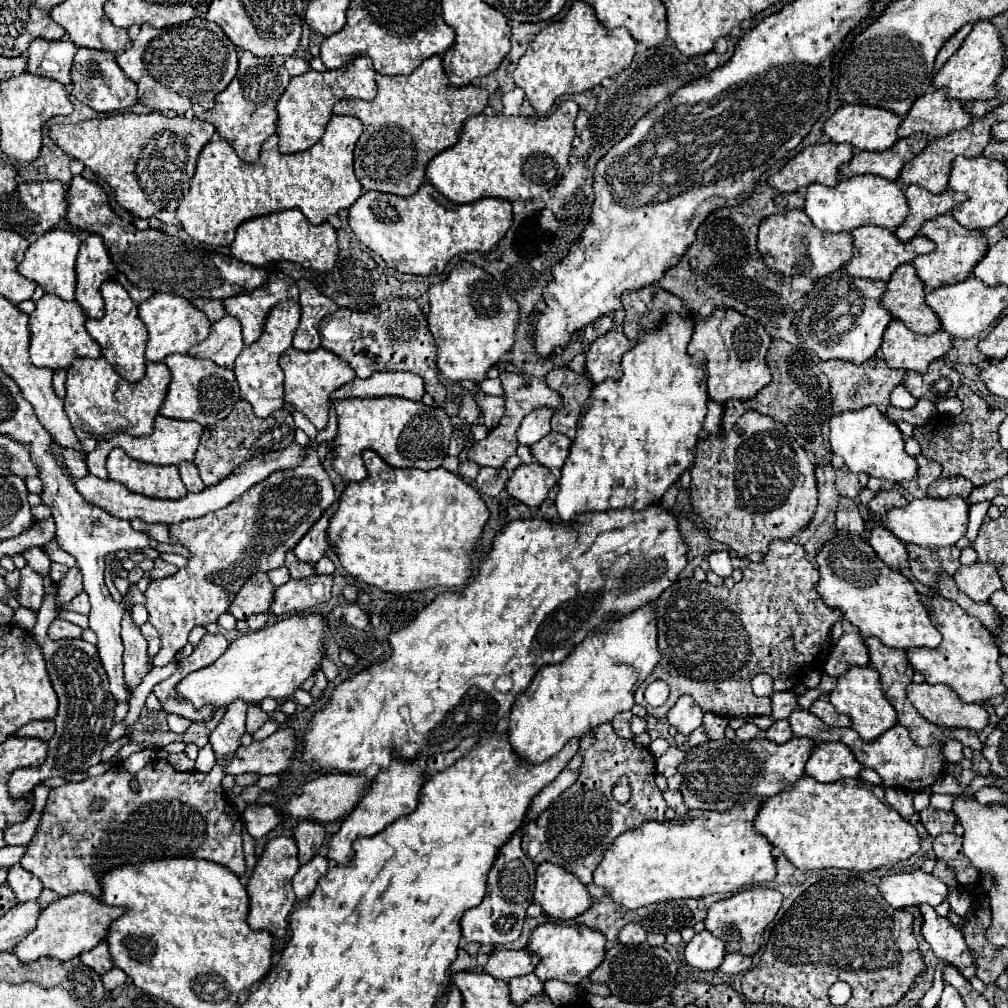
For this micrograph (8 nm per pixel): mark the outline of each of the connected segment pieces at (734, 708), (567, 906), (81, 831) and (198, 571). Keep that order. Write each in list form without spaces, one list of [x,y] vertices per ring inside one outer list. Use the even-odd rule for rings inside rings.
[[[787,540],[787,542],[773,542],[773,544],[769,546],[769,552],[767,552],[767,556],[765,556],[763,562],[759,562],[759,564],[753,564],[753,562],[751,562],[751,564],[747,564],[747,568],[743,570],[743,580],[737,582],[731,590],[725,588],[725,586],[713,586],[713,584],[709,584],[707,580],[705,580],[705,582],[697,582],[695,578],[673,582],[673,584],[657,598],[657,626],[659,626],[659,652],[661,652],[661,662],[655,666],[653,674],[637,688],[635,702],[637,702],[639,706],[643,706],[643,708],[647,710],[647,714],[651,714],[653,718],[663,718],[663,716],[669,712],[669,708],[673,706],[673,702],[677,702],[677,698],[679,698],[681,694],[693,696],[695,702],[703,708],[703,712],[713,712],[713,714],[725,716],[725,718],[733,718],[733,716],[745,716],[745,718],[747,718],[747,716],[771,716],[771,698],[757,698],[757,696],[753,694],[753,690],[751,690],[751,680],[753,680],[753,676],[757,676],[759,672],[769,674],[769,676],[773,678],[773,690],[775,690],[775,692],[793,690],[797,684],[803,682],[803,678],[805,678],[807,672],[821,668],[823,662],[825,662],[827,656],[829,656],[829,648],[831,648],[831,638],[829,638],[829,634],[831,634],[831,628],[835,626],[835,622],[841,620],[841,612],[839,612],[839,610],[833,610],[833,608],[829,608],[829,606],[823,604],[823,600],[819,598],[819,594],[815,592],[817,580],[819,580],[819,570],[805,558],[805,548],[799,546],[799,544],[795,544],[793,540]],[[655,680],[663,680],[663,682],[667,682],[669,688],[671,688],[671,696],[669,696],[667,704],[659,706],[659,708],[649,706],[649,704],[645,702],[645,698],[643,698],[645,688],[647,688],[651,682],[655,682]]]
[[[543,862],[537,868],[535,902],[545,914],[557,920],[571,920],[593,904],[591,894],[569,870]]]
[[[281,726],[273,736],[253,740],[251,746],[241,746],[229,766],[215,764],[207,774],[197,770],[179,772],[167,760],[153,760],[135,774],[141,792],[129,788],[131,774],[123,766],[77,784],[69,782],[53,788],[23,862],[29,864],[27,870],[33,870],[45,888],[55,890],[59,896],[87,892],[101,898],[97,876],[101,878],[105,870],[161,858],[211,860],[241,876],[245,872],[241,846],[243,822],[223,792],[221,778],[225,774],[243,774],[247,770],[279,774],[293,762],[295,752],[295,730]],[[95,798],[103,800],[103,810],[91,812],[89,808]]]
[[[307,448],[301,466],[279,470],[265,478],[265,482],[253,486],[253,490],[241,494],[237,502],[231,502],[217,512],[169,526],[171,544],[185,546],[189,550],[189,562],[173,576],[153,580],[145,592],[149,622],[159,630],[163,644],[153,658],[153,666],[161,668],[173,662],[175,654],[187,644],[193,626],[217,622],[253,572],[269,572],[283,566],[285,554],[297,546],[335,500],[337,496],[329,474],[321,466],[317,452]]]

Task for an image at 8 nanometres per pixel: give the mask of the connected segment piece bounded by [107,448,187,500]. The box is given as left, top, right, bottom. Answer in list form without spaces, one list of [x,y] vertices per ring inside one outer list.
[[[113,448],[107,458],[107,472],[109,478],[115,482],[121,482],[127,490],[135,494],[143,494],[149,498],[165,498],[165,500],[179,500],[187,494],[183,480],[179,476],[177,466],[155,466],[155,464],[143,464],[139,460],[127,458],[127,454],[121,448]]]

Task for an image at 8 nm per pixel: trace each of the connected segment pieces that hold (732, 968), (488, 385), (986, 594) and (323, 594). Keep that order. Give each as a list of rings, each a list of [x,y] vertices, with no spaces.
[[[727,954],[723,964],[719,966],[719,970],[723,974],[739,974],[739,972],[747,972],[751,968],[751,958],[743,956],[743,954]]]
[[[489,378],[489,380],[483,380],[479,382],[479,388],[485,392],[485,394],[491,394],[491,396],[505,396],[503,392],[503,386],[501,386],[501,380],[499,378]]]
[[[975,562],[971,566],[961,566],[955,574],[957,588],[965,592],[975,602],[987,602],[995,590],[1001,590],[1001,578],[991,564]]]
[[[311,574],[309,578],[303,580],[289,580],[287,584],[275,588],[275,598],[269,612],[281,616],[303,612],[309,610],[311,606],[323,604],[331,598],[331,584],[333,578],[327,574],[323,576]]]

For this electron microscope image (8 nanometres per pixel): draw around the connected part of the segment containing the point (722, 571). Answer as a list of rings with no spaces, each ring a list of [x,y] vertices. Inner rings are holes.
[[[723,550],[723,552],[711,552],[709,558],[707,558],[707,562],[709,562],[709,568],[711,568],[717,576],[721,576],[721,578],[731,576],[731,572],[733,572],[731,554],[725,552],[725,550]]]

